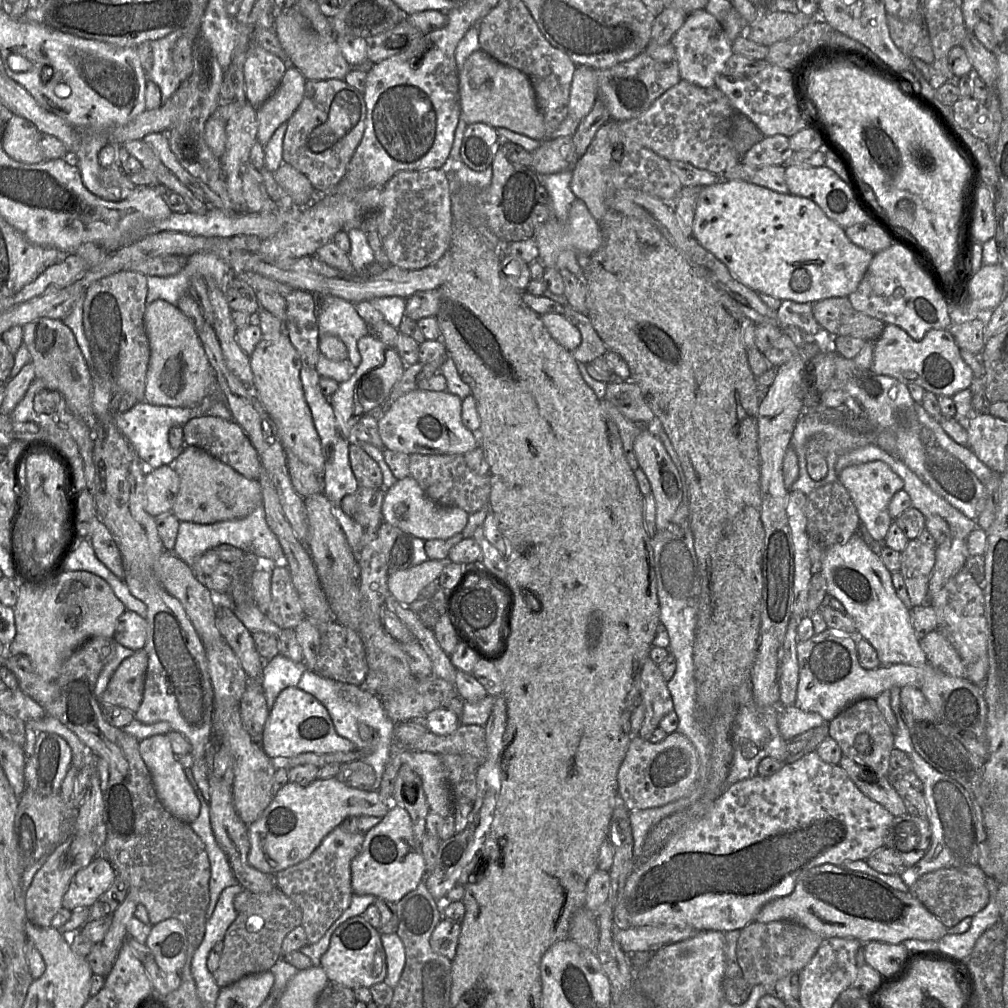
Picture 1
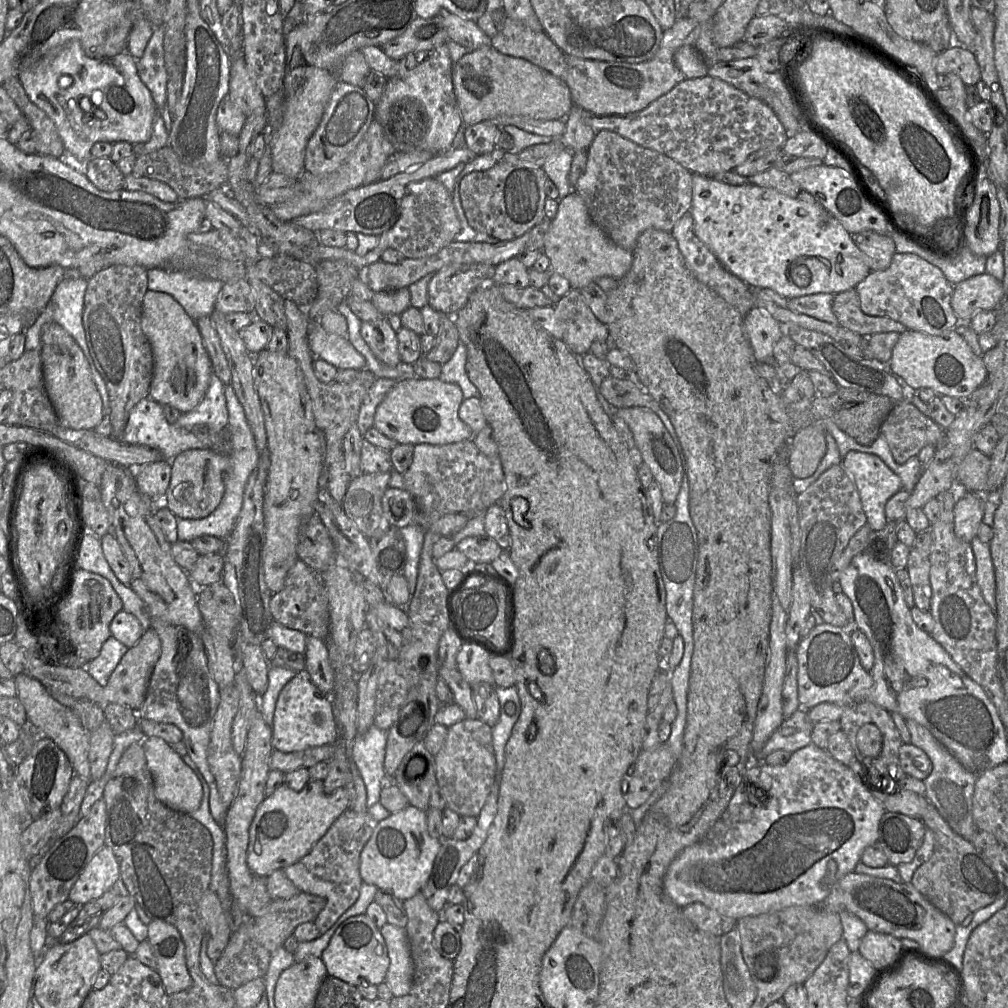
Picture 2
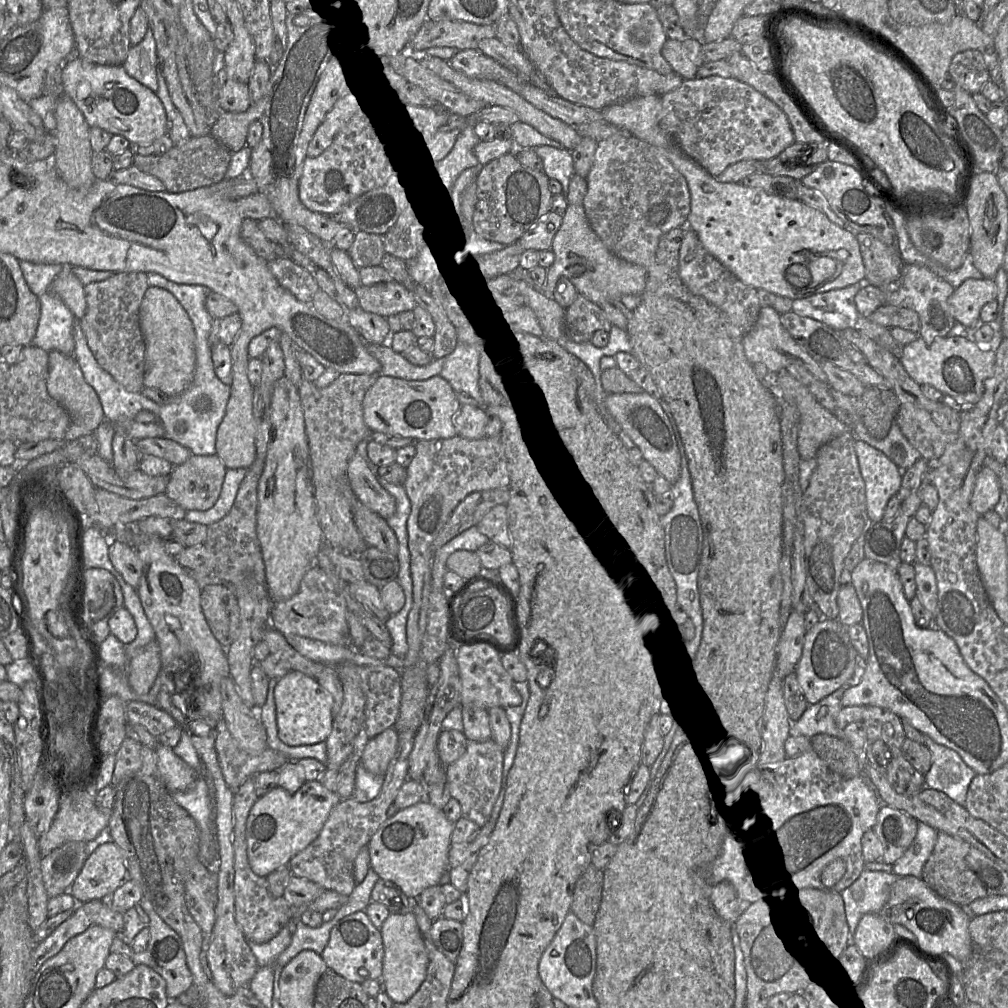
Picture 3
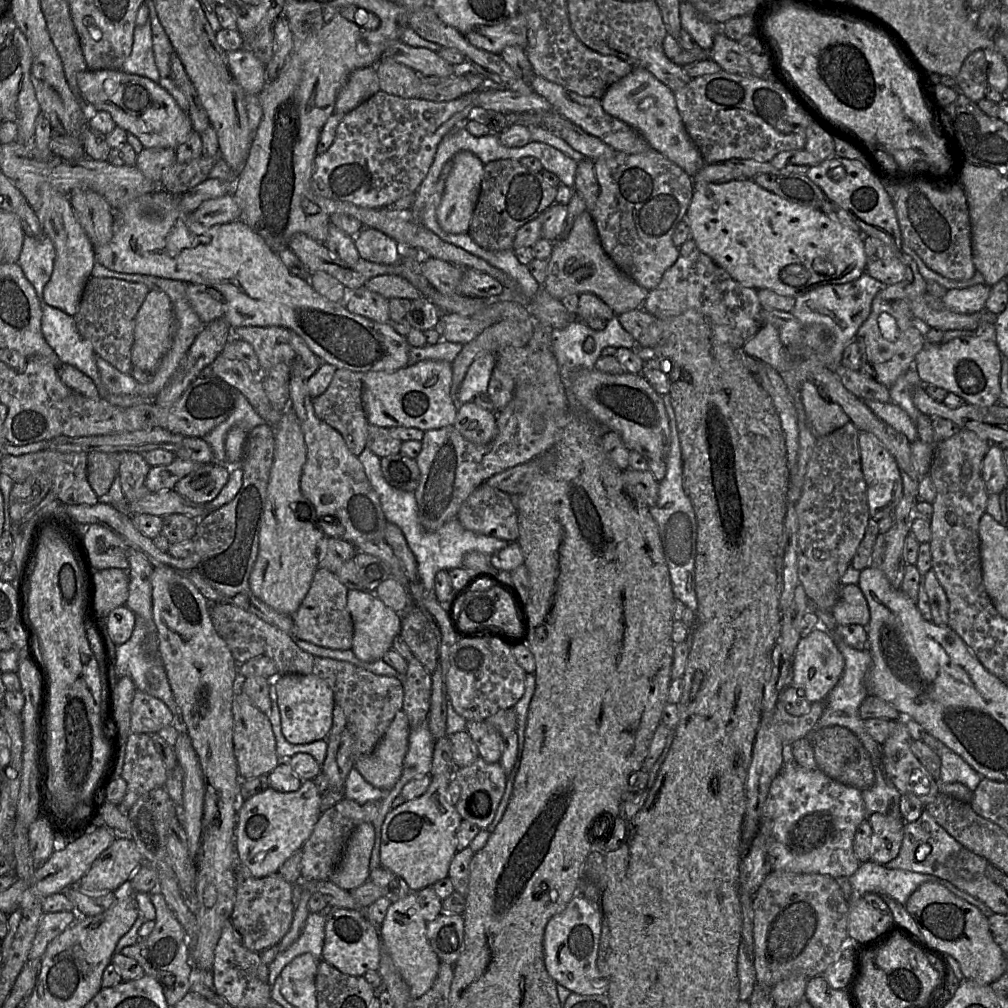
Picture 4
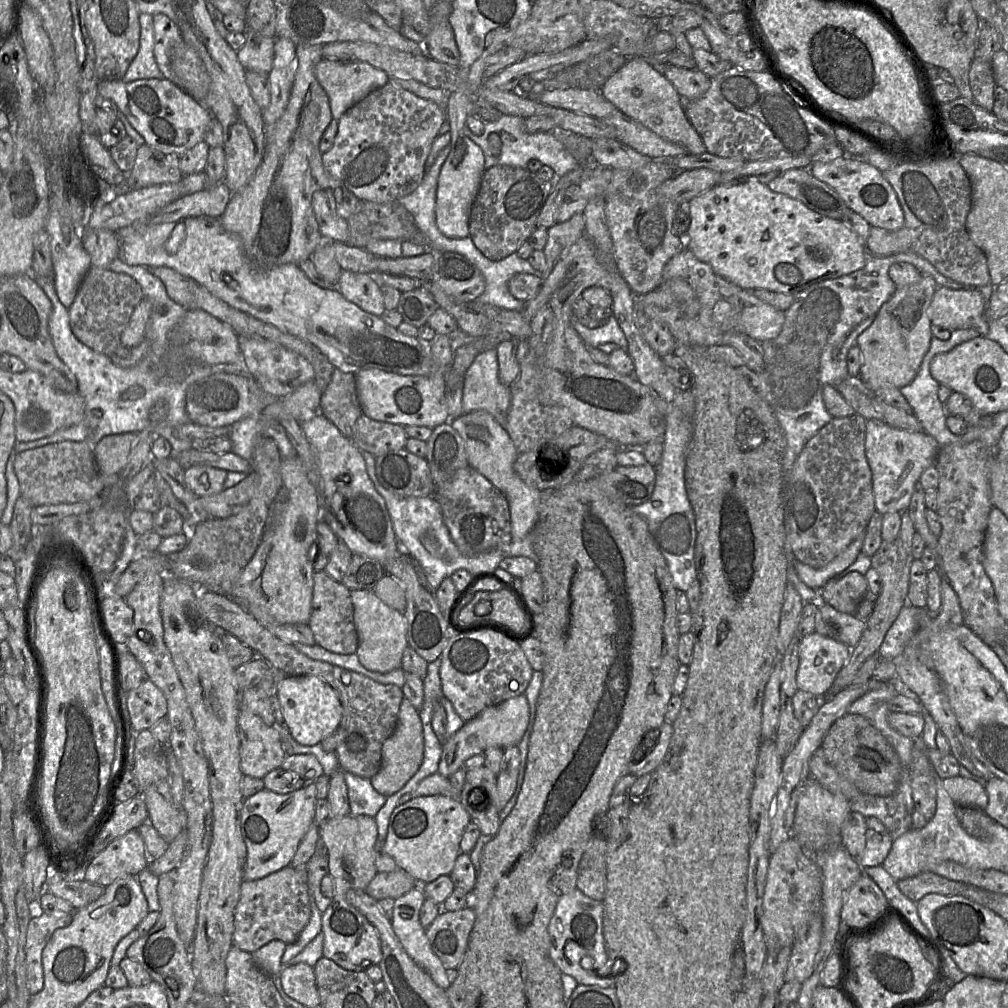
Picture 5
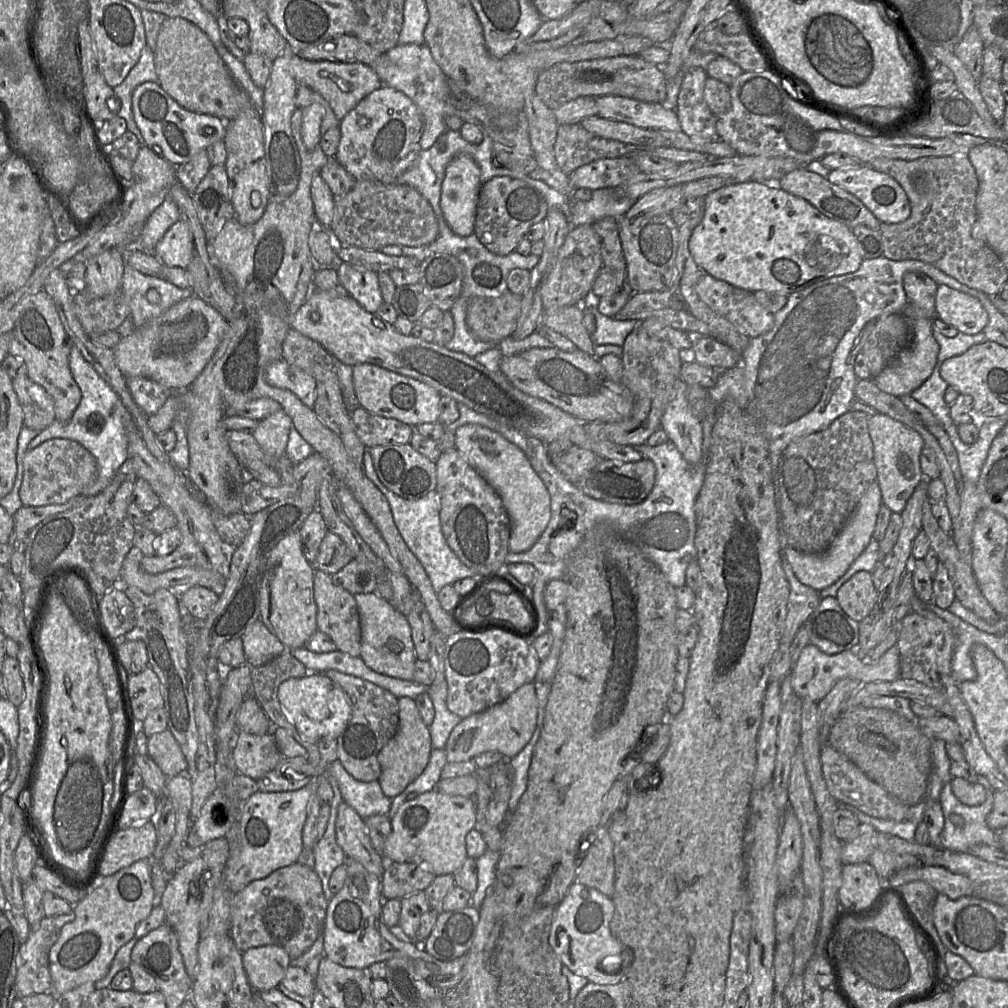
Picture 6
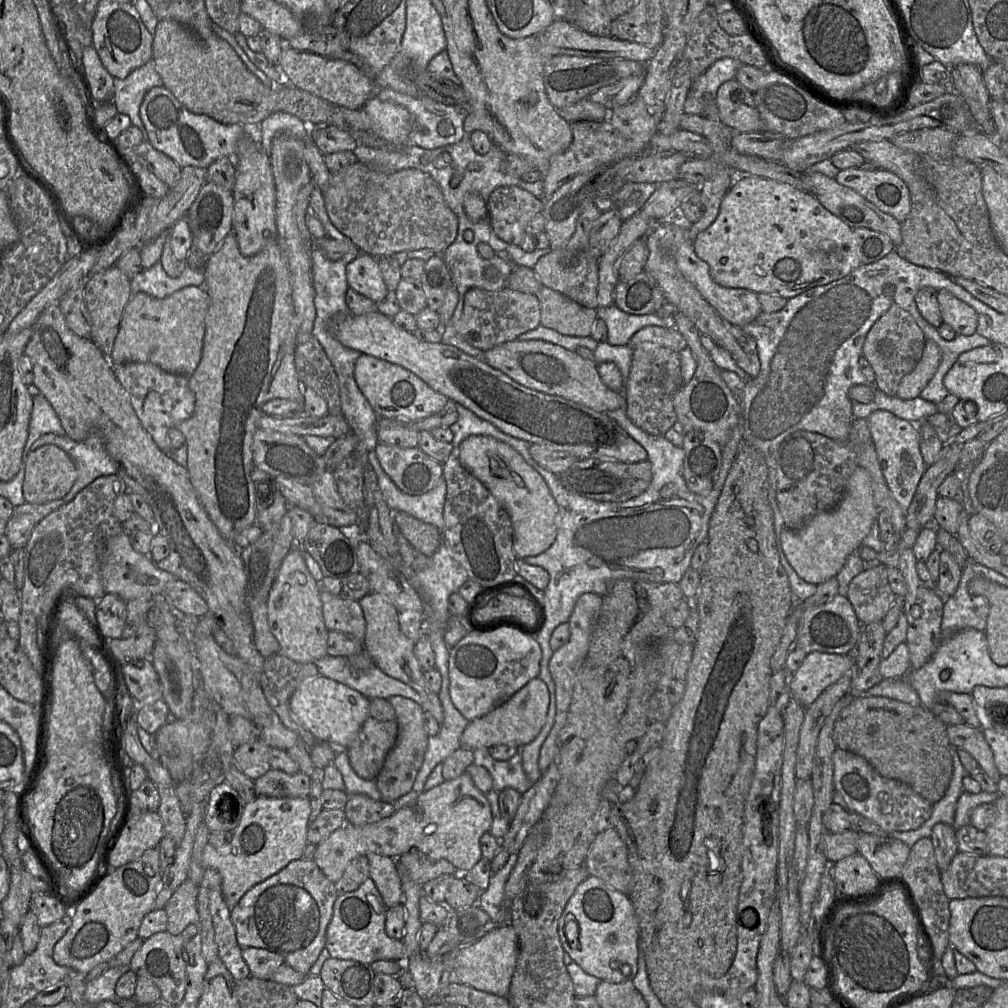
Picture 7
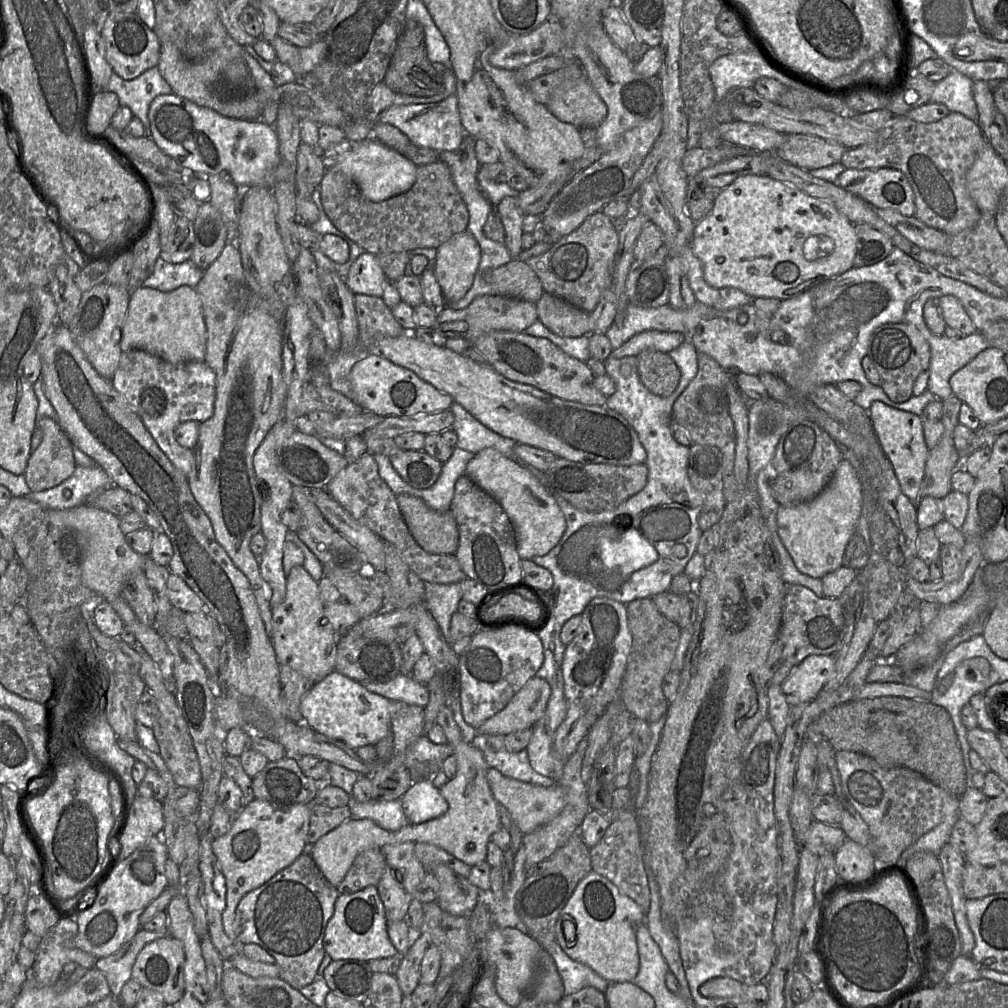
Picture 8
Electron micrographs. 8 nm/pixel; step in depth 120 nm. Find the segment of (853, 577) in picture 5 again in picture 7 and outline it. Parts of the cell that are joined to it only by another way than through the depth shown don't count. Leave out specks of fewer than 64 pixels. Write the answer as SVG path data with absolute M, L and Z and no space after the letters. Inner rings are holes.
M883 564L860 572L851 581L847 598L861 624L882 622L898 598L890 588Z

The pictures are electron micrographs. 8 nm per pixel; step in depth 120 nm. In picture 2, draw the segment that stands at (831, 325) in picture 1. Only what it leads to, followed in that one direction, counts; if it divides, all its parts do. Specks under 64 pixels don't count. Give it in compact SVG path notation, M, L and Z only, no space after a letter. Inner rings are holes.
M855 288L835 294L832 310L838 320L838 325L862 336L871 336L883 332L897 332L901 334L907 330L902 323L888 317L865 314L861 310Z

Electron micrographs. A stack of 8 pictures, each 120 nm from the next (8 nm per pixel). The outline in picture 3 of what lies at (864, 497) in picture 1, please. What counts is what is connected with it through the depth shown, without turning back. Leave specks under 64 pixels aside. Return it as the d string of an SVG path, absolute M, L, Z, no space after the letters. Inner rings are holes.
M855 439L854 449L864 482L868 519L879 523L889 499L901 486L903 472L884 453L868 443Z

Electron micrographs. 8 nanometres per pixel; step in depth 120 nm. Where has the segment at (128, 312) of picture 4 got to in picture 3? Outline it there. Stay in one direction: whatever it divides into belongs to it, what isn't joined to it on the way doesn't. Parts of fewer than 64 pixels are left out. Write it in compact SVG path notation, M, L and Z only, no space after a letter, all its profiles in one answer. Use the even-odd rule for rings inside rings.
M117 272L113 276L84 286L86 313L80 326L88 346L98 364L129 392L142 392L144 388L145 341L140 329L139 308L146 290L148 277L144 272Z

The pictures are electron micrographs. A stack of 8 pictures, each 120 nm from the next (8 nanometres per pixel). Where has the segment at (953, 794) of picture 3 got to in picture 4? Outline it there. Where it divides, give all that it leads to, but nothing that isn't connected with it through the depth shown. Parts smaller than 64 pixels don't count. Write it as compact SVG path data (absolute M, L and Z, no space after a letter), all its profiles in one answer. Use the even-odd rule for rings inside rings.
M938 741L936 752L941 758L938 783L960 782L974 791L982 779L982 775L972 768L963 758L945 744Z

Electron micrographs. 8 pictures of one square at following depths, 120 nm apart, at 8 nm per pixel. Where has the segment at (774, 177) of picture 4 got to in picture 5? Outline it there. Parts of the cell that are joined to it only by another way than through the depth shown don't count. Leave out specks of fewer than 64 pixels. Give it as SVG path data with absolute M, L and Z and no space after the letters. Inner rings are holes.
M805 168L791 169L778 175L768 183L768 187L832 219L841 220L846 213L852 211L832 187Z

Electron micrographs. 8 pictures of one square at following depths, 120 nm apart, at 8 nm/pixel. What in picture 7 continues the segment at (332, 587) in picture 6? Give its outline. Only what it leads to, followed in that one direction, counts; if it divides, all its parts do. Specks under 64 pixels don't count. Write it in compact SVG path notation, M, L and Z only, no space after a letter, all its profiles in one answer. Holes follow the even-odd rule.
M321 586L320 599L327 629L351 635L364 644L366 622L359 601L333 595Z

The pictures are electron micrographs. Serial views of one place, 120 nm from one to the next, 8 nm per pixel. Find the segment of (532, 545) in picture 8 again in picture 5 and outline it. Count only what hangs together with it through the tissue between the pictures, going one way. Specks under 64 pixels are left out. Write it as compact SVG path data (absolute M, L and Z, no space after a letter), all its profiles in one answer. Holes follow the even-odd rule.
M475 410L449 420L465 444L469 466L488 479L506 497L510 510L512 541L523 539L534 528L539 517L541 491L528 486L513 470L517 452L507 431L484 410Z

